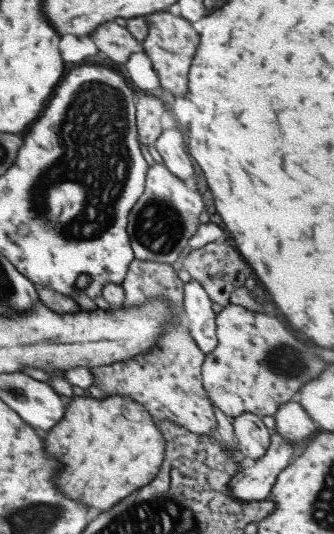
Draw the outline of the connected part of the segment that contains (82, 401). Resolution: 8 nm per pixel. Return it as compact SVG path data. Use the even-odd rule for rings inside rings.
M76 396L66 402L62 420L44 438L44 450L62 464L60 476L56 474L56 488L66 498L80 502L82 496L82 504L86 508L98 508L102 513L154 480L164 461L166 440L159 432L156 422L150 418L148 410L138 404L140 403L134 404L134 400L130 398L108 396L101 400L90 396Z

